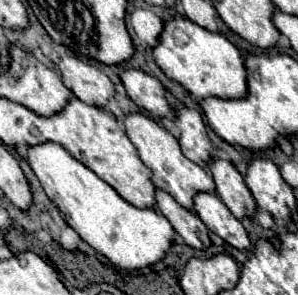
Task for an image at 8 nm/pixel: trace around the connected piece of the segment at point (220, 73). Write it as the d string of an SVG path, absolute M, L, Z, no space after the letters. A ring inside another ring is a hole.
M177 16L165 24L159 44L153 48L153 56L157 66L171 80L177 80L185 90L189 90L195 100L205 100L209 96L217 96L223 100L239 100L247 92L247 68L241 52L223 34L209 32L191 22L189 18ZM175 30L181 30L189 38L187 44L179 44L175 40Z

